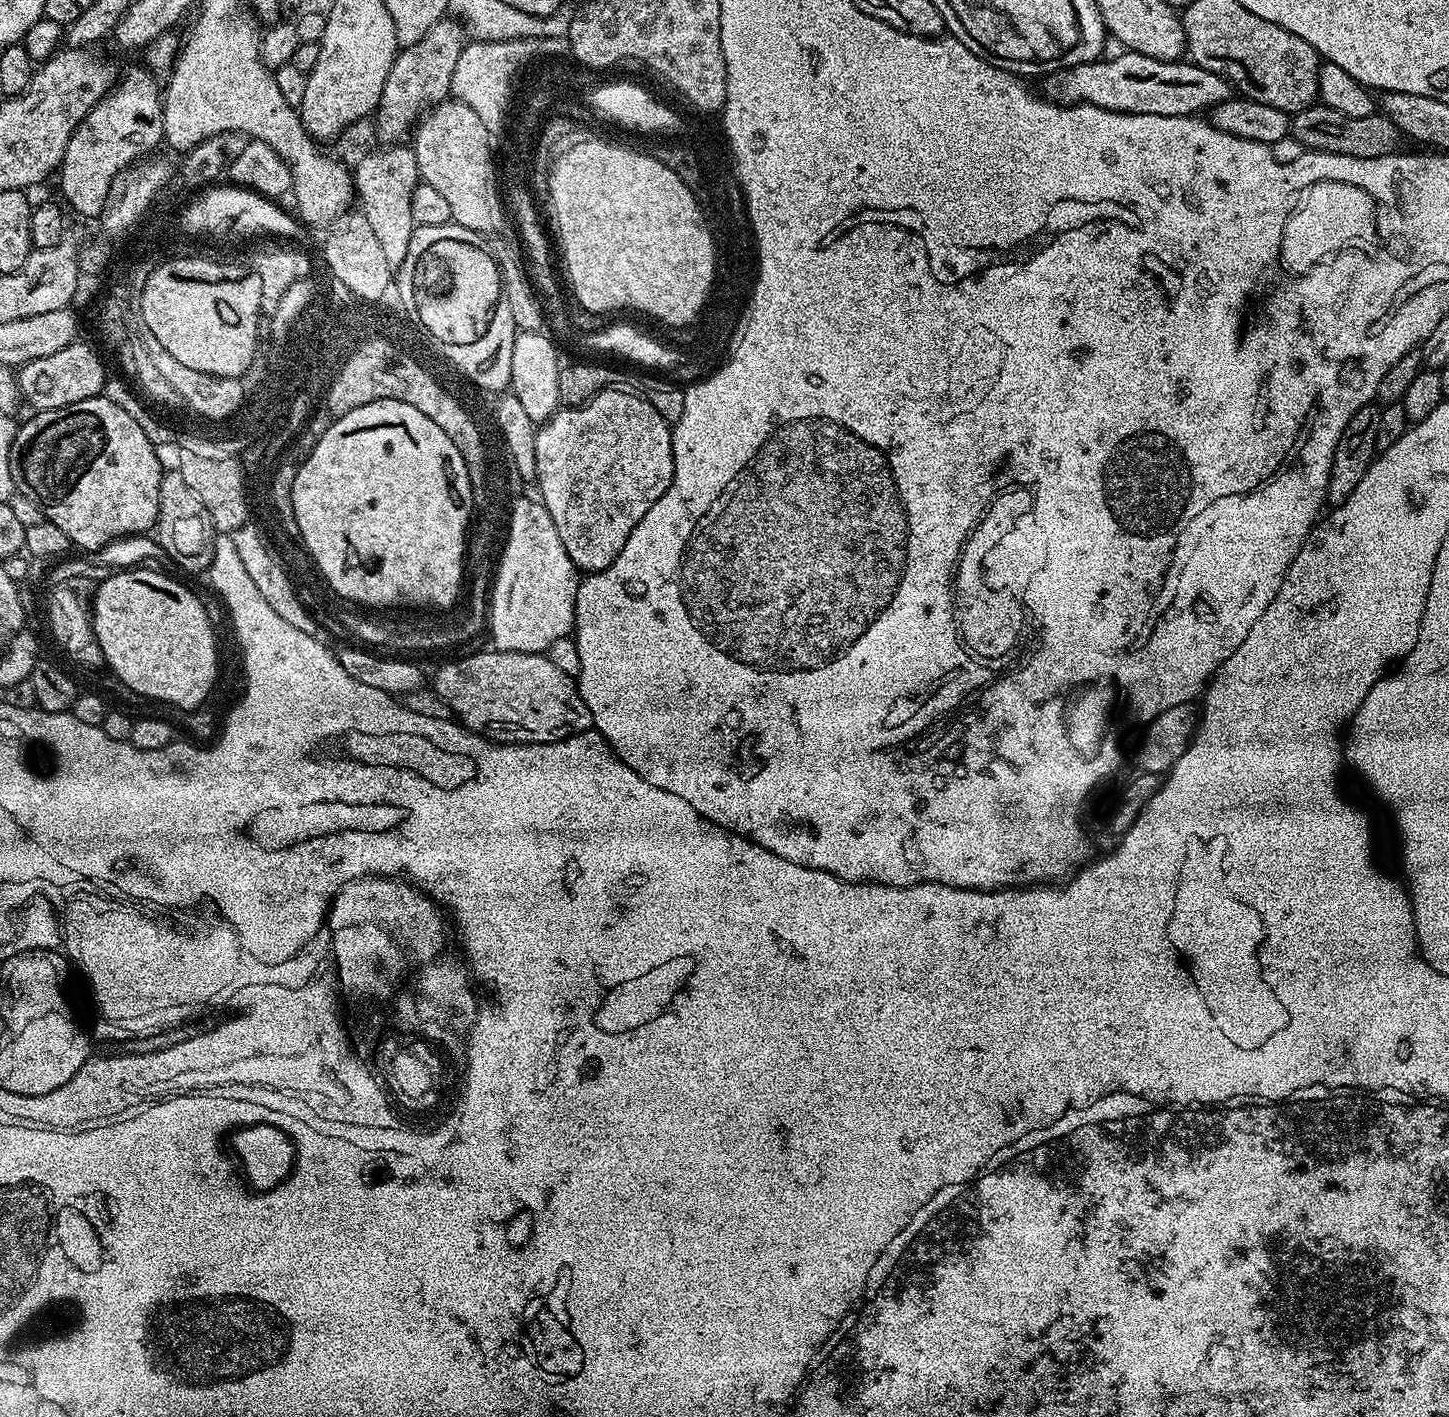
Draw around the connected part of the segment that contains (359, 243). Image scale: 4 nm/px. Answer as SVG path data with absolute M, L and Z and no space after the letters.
M349 211L335 221L332 233L324 244L324 260L333 277L348 289L353 297L379 302L389 295L388 287L394 282L394 268L389 264L386 254L382 254L382 245L370 228L363 212Z

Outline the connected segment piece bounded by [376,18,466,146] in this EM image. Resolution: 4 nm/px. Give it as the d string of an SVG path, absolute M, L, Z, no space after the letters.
M445 18L430 28L426 38L397 51L378 109L380 121L376 124L376 136L381 140L381 145L403 145L413 135L425 113L441 101L449 99L454 66L457 65L465 45L466 30L461 21Z

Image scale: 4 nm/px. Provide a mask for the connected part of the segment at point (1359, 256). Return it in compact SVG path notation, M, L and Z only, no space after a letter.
M1347 180L1319 181L1306 186L1302 206L1290 210L1290 218L1278 242L1276 256L1281 269L1275 287L1292 289L1312 280L1314 274L1335 271L1346 254L1349 273L1354 274L1362 266L1374 266L1388 248L1381 217L1380 196L1368 192L1368 188L1352 186Z

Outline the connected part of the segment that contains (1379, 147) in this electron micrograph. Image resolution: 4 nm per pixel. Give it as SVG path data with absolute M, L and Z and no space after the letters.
M1319 102L1291 117L1290 136L1300 142L1306 150L1346 154L1354 158L1391 156L1402 148L1402 134L1387 116L1377 114L1366 118L1346 118L1346 114L1338 114L1338 110L1330 110Z

